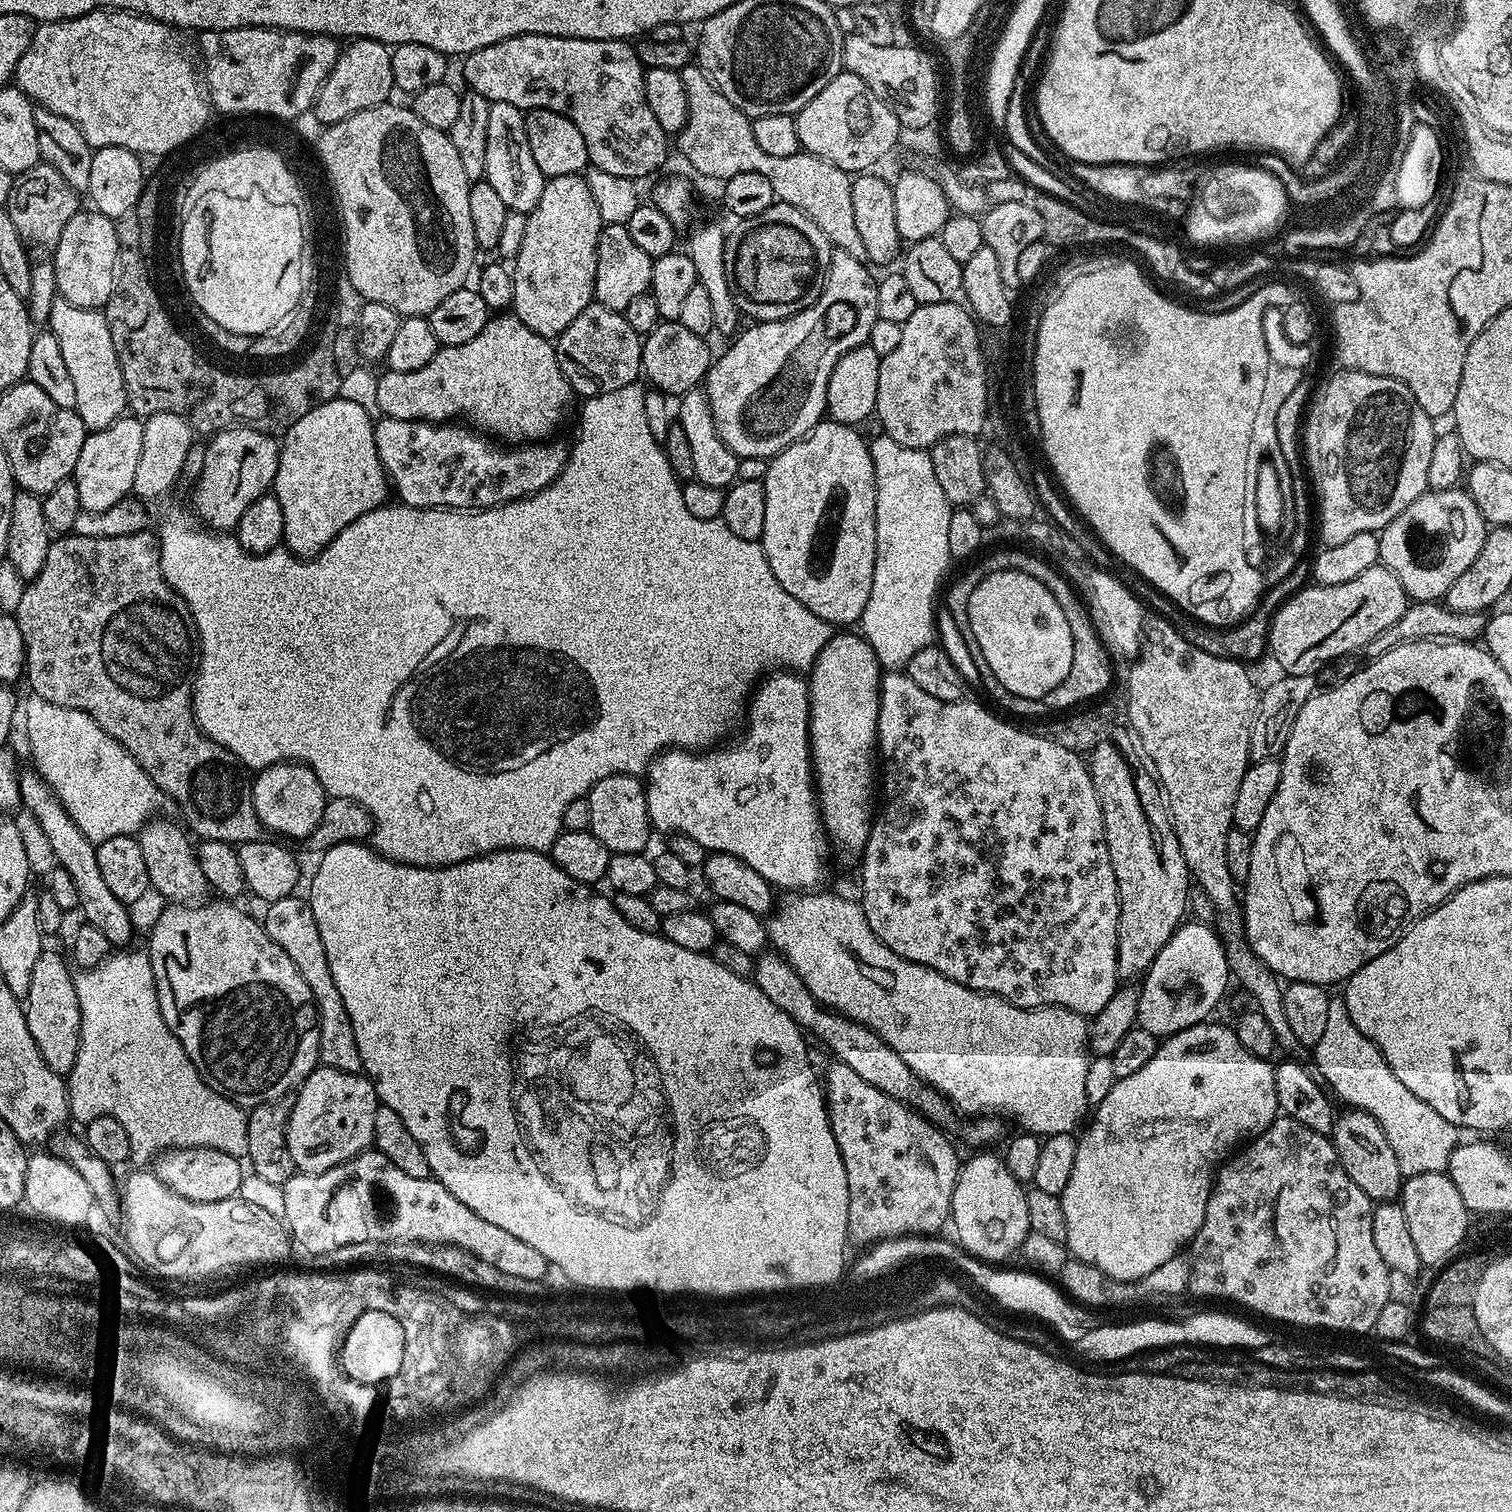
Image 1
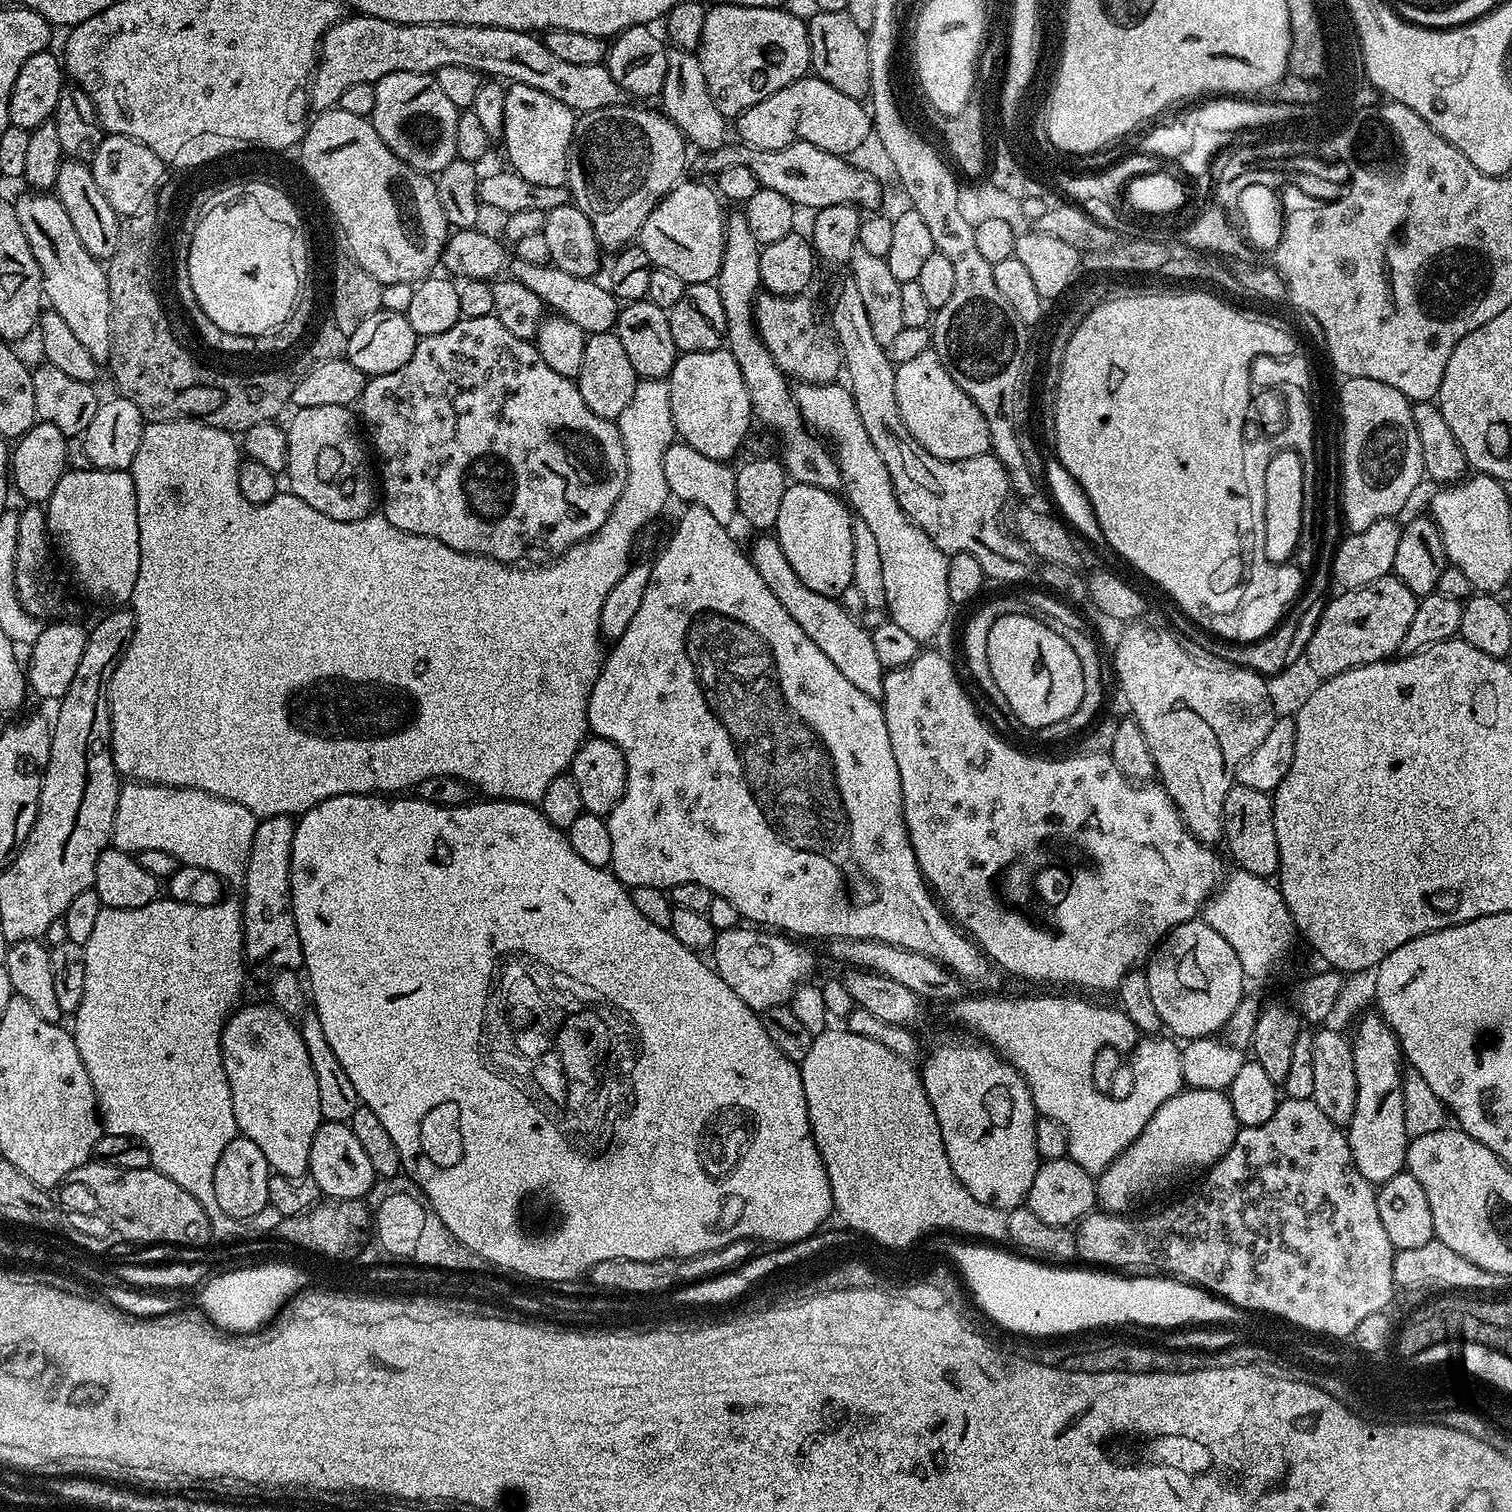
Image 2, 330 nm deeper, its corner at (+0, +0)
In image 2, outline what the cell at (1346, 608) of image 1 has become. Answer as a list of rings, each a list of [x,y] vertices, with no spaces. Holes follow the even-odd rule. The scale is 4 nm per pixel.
[[[1389,574],[1387,576],[1383,576],[1382,578],[1378,578],[1373,584],[1367,584],[1366,586],[1362,586],[1361,588],[1349,588],[1347,590],[1341,591],[1339,593],[1341,596],[1333,595],[1331,599],[1327,601],[1324,605],[1324,612],[1318,618],[1318,626],[1314,630],[1314,634],[1310,638],[1310,642],[1308,643],[1308,651],[1306,653],[1306,659],[1308,664],[1312,670],[1314,670],[1314,674],[1319,678],[1327,678],[1330,676],[1337,676],[1338,674],[1342,674],[1346,670],[1350,670],[1351,668],[1357,668],[1358,666],[1362,666],[1363,664],[1373,664],[1374,662],[1378,662],[1379,660],[1386,660],[1392,657],[1395,657],[1397,653],[1400,651],[1400,643],[1406,638],[1406,630],[1410,630],[1410,622],[1414,618],[1414,610],[1416,609],[1416,605],[1418,603],[1418,598],[1413,594],[1410,590],[1406,590],[1406,586],[1402,586],[1402,582],[1395,574]]]

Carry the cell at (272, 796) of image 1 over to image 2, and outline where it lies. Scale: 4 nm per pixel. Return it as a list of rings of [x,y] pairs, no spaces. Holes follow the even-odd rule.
[[[266,816],[257,823],[254,842],[250,846],[248,865],[244,868],[244,955],[249,961],[265,960],[273,969],[304,967],[302,942],[298,938],[298,926],[292,913],[292,887],[290,886],[290,862],[296,820],[290,816]]]

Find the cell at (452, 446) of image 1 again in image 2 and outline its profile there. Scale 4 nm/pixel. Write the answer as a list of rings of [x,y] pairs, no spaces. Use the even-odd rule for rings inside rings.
[[[495,314],[469,320],[462,318],[442,334],[417,339],[414,354],[410,354],[410,362],[406,362],[406,366],[398,366],[398,370],[390,370],[390,374],[371,377],[365,383],[364,393],[358,401],[358,412],[366,432],[368,427],[372,435],[371,447],[375,459],[376,456],[380,459],[378,484],[382,489],[382,515],[385,521],[395,531],[434,538],[454,550],[469,552],[471,556],[488,556],[510,565],[517,562],[544,562],[561,556],[567,548],[588,539],[602,527],[626,486],[626,450],[615,423],[594,414],[594,410],[582,402],[577,381],[554,374],[554,370],[550,370],[550,366],[546,366],[538,354],[535,343],[514,338],[514,334],[510,334],[510,330],[498,322]]]

